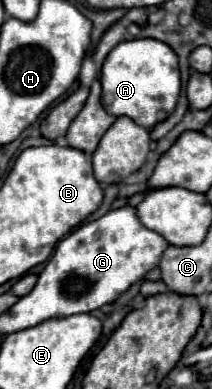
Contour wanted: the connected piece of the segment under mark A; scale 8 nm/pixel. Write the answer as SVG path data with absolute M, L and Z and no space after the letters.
M132 39L118 43L102 65L102 105L110 115L126 115L134 123L152 129L170 117L178 105L180 71L174 49L158 39Z

